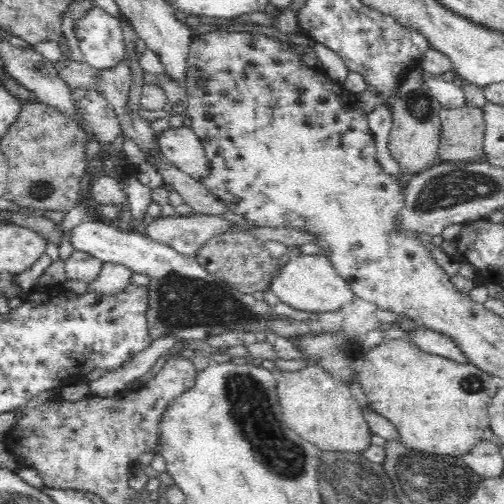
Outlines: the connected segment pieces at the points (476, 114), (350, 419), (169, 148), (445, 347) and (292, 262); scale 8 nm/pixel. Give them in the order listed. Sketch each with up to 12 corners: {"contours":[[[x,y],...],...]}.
{"contours":[[[442,108],[440,161],[483,159],[482,109]],[[274,372],[284,422],[322,451],[360,455],[371,428],[341,378]],[[190,127],[155,135],[164,158],[198,182],[209,173]],[[429,328],[411,330],[405,339],[424,352],[469,363],[451,338]],[[293,252],[271,289],[308,313],[336,312],[355,296],[320,254]]]}

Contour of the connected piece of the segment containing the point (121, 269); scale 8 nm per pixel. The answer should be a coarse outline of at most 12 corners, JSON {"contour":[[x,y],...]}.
{"contour":[[104,263],[87,292],[98,297],[120,295],[131,284],[132,271]]}

